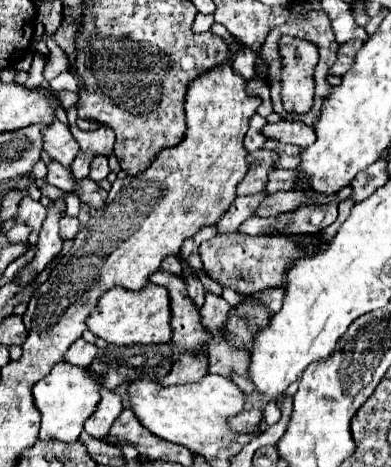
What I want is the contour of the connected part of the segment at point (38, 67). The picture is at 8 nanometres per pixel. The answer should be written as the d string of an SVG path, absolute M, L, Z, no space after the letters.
M38 54L36 60L32 62L30 72L28 72L28 80L24 82L26 88L38 88L38 86L40 86L40 82L44 80L44 78L42 78L42 68L44 68L44 64L46 64L46 58Z

